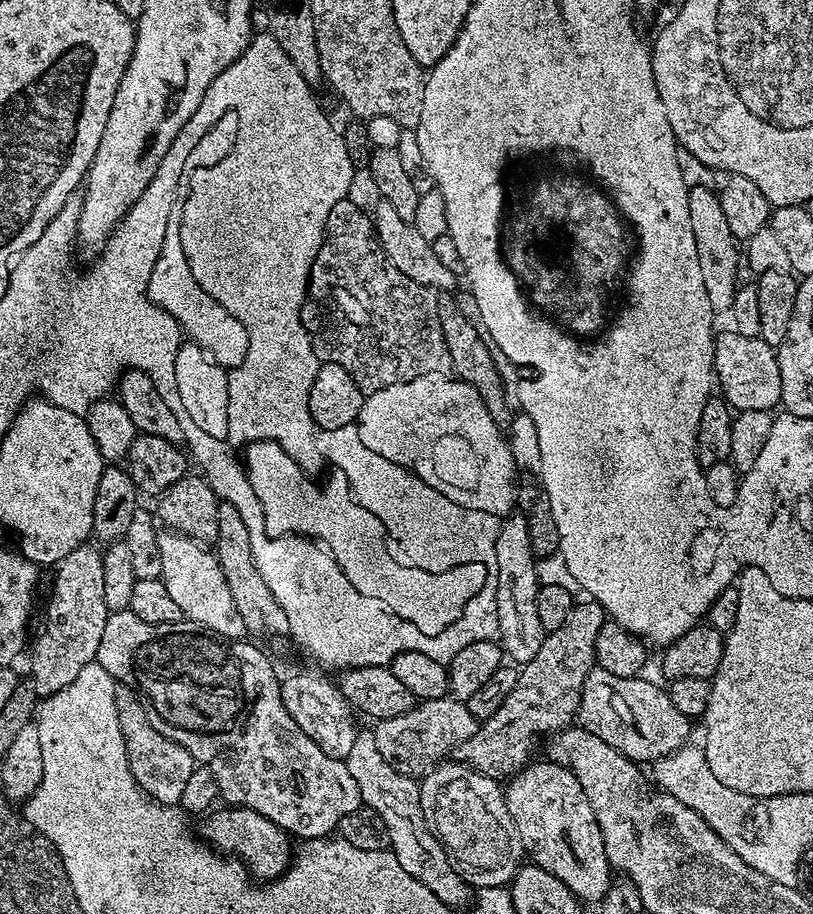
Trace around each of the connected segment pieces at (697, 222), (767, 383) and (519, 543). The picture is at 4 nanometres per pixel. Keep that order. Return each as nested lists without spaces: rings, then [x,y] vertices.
[[[694,186],[693,188],[688,189],[688,201],[690,202],[690,226],[694,230],[694,243],[698,246],[698,262],[702,265],[702,279],[706,285],[706,295],[710,298],[710,306],[712,307],[713,313],[720,314],[720,312],[727,313],[732,307],[734,302],[734,294],[738,287],[738,279],[736,280],[736,275],[739,274],[740,268],[742,272],[742,252],[740,252],[736,247],[738,247],[738,241],[734,234],[730,234],[730,225],[726,223],[726,216],[722,214],[722,202],[719,200],[717,193],[711,188],[706,186]]]
[[[731,330],[717,331],[714,366],[719,395],[727,400],[729,408],[736,412],[746,410],[772,412],[780,404],[782,374],[778,374],[776,349],[771,348],[759,336],[746,338],[746,334],[738,334]]]
[[[512,514],[500,525],[496,539],[498,558],[498,643],[509,661],[523,666],[538,654],[545,638],[542,621],[538,618],[538,590],[542,577],[536,573],[537,556],[532,553],[527,515]]]

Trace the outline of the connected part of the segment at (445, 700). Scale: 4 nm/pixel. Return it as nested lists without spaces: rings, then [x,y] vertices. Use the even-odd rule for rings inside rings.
[[[443,696],[437,700],[421,700],[406,714],[398,718],[375,721],[371,729],[374,742],[378,742],[378,754],[390,762],[396,770],[413,778],[423,778],[458,747],[470,734],[480,728],[481,721],[470,714],[467,703]]]

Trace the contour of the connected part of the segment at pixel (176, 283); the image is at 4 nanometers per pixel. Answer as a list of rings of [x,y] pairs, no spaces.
[[[171,198],[167,219],[164,222],[164,236],[166,236],[164,256],[152,278],[152,300],[158,300],[161,309],[181,323],[187,334],[195,337],[196,342],[208,346],[206,358],[210,358],[212,366],[224,374],[242,362],[246,354],[246,334],[242,326],[236,322],[236,318],[224,316],[224,307],[220,302],[214,302],[214,296],[204,287],[201,277],[192,273],[190,258],[186,254],[182,240],[182,228],[178,228],[178,212],[180,206],[178,202],[174,202],[174,198]]]

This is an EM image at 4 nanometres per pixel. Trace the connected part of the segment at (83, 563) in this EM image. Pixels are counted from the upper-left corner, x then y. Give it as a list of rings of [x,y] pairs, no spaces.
[[[88,542],[79,544],[55,565],[54,572],[56,581],[52,584],[52,597],[48,600],[44,633],[32,648],[30,683],[40,698],[58,694],[62,686],[78,678],[82,666],[95,661],[109,613],[106,594],[102,594],[102,552],[99,547]]]

